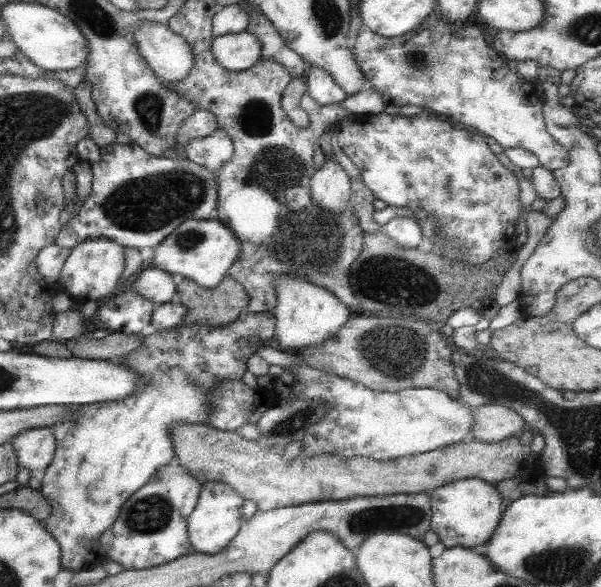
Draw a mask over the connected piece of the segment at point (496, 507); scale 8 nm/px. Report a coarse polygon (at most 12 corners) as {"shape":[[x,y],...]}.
{"shape":[[468,478],[430,492],[444,548],[484,546],[504,502]]}

